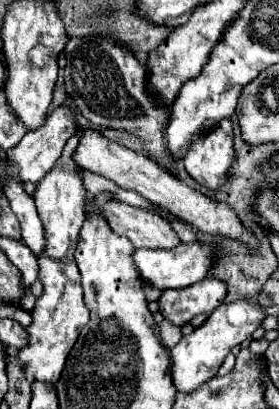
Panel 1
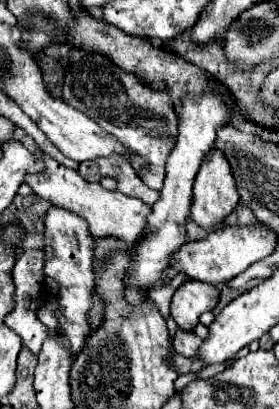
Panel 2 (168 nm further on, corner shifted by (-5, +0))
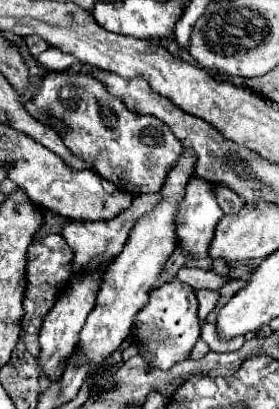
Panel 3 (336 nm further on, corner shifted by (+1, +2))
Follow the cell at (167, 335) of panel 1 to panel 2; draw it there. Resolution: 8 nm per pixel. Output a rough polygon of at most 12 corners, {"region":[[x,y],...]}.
{"region":[[176,329],[174,351],[182,357],[196,355],[202,339],[194,331]]}

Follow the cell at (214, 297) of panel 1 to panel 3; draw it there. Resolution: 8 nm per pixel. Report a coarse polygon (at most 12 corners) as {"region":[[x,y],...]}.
{"region":[[188,285],[152,289],[134,327],[152,333],[140,355],[164,371],[190,359],[200,339]]}

